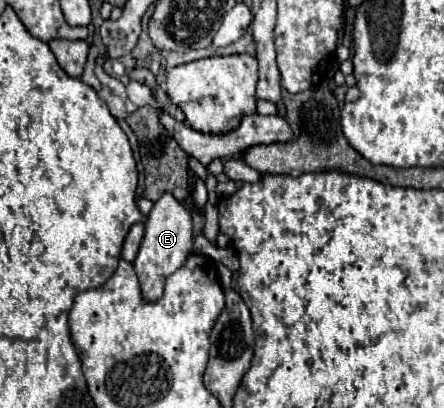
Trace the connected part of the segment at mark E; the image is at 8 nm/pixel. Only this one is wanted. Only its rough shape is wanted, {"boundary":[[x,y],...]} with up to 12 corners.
{"boundary":[[164,193],[134,259],[142,299],[192,253],[192,217]]}

